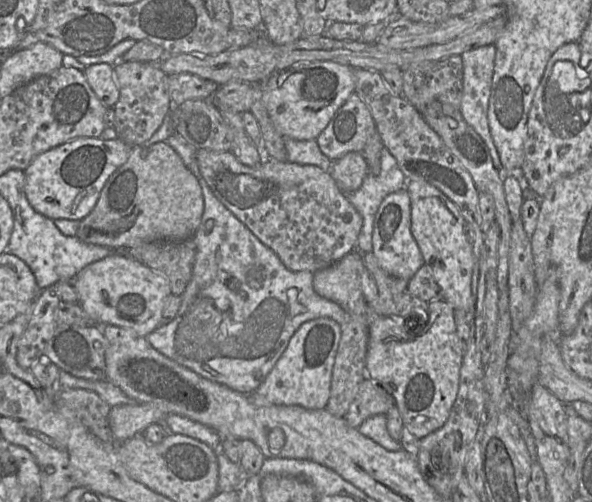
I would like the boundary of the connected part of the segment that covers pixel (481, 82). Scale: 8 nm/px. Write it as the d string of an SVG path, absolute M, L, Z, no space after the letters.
M490 44L465 51L461 54L463 66L463 91L460 111L465 122L476 131L488 147L494 167L497 170L501 170L502 165L499 154L494 144L488 123L488 105L494 72L495 53L495 45Z

